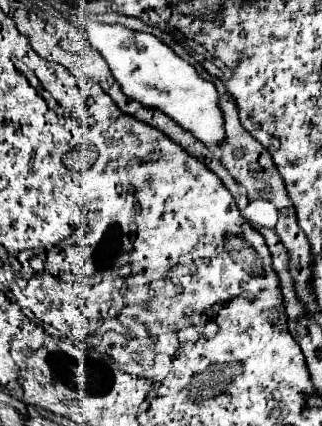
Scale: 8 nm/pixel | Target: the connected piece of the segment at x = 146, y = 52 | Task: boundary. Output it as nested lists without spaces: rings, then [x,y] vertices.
[[[90,23],[86,25],[92,47],[104,57],[122,93],[144,107],[154,107],[194,133],[204,145],[218,145],[224,139],[224,119],[218,107],[218,93],[210,81],[204,81],[196,69],[180,59],[164,41],[152,33],[132,31],[124,25]]]

